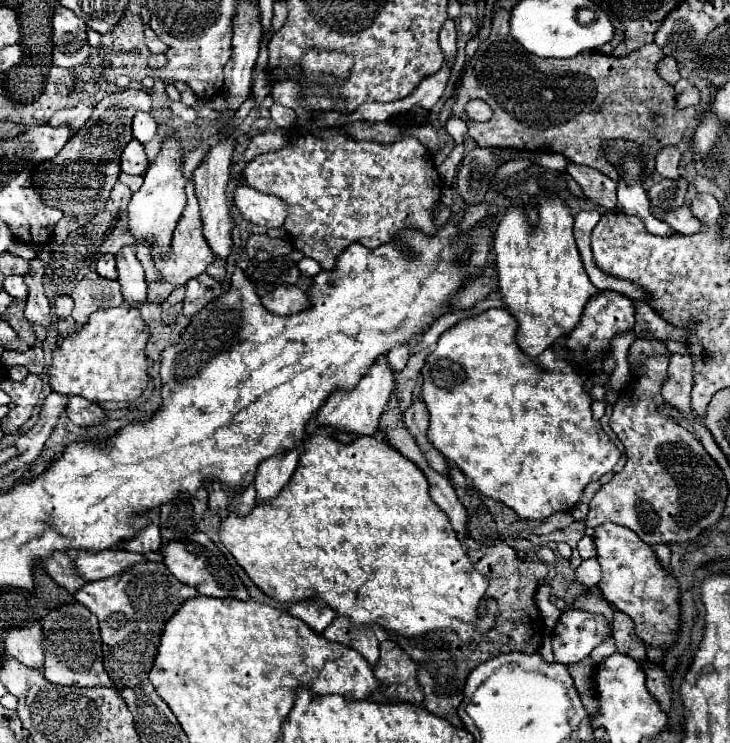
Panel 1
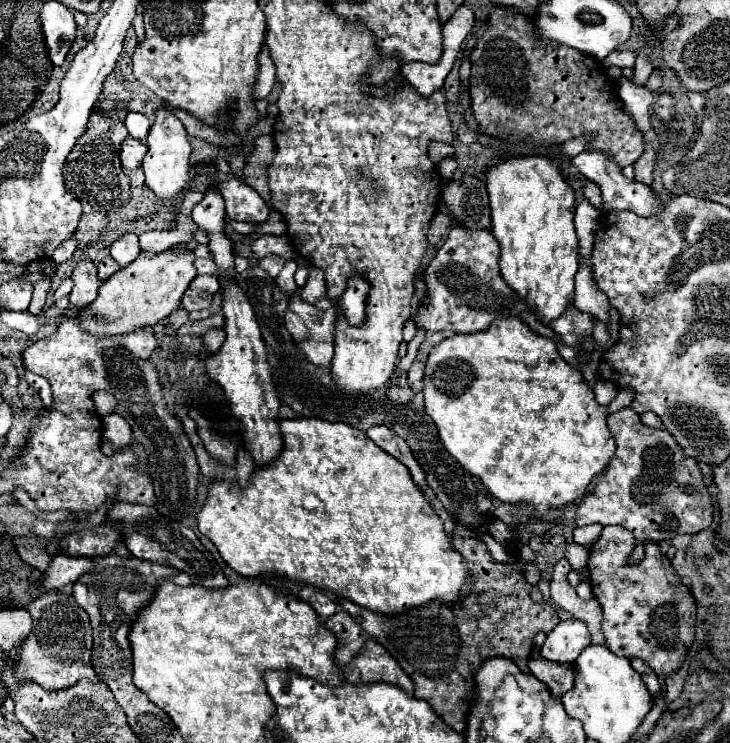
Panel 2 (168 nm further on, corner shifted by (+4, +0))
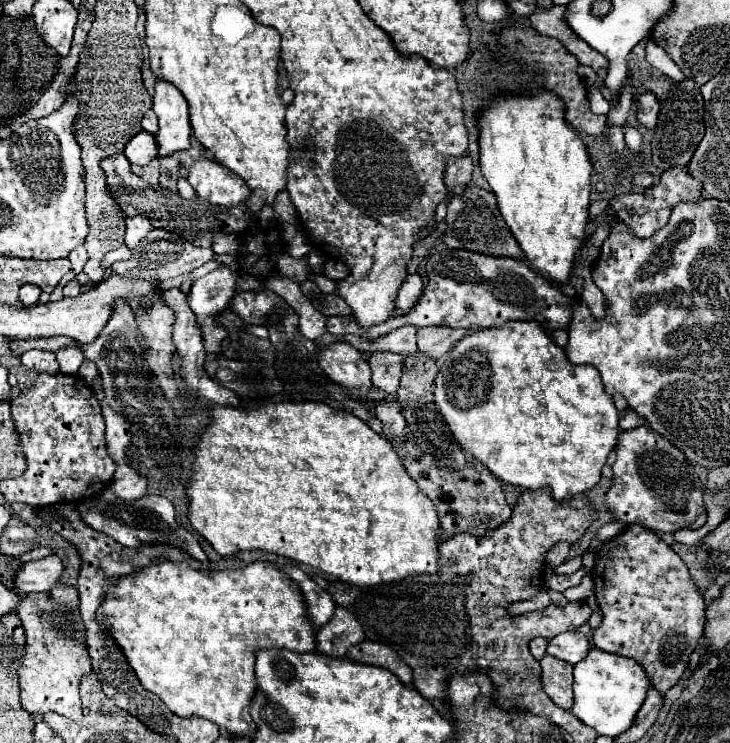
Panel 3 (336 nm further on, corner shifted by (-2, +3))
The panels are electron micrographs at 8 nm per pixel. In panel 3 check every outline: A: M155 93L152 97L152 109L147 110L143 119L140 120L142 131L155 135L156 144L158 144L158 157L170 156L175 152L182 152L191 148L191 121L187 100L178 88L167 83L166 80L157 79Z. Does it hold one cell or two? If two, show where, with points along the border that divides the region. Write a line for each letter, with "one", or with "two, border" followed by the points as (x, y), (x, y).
A: two, border (153, 109), (157, 118), (157, 131), (155, 135)

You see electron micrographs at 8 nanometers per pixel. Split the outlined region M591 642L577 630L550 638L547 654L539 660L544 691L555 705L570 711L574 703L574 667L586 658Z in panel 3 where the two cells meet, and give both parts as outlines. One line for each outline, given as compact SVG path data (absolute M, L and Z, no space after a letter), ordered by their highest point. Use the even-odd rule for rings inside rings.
M577 630L562 632L557 636L550 638L547 648L547 654L555 656L559 660L573 665L586 658L591 647L591 642L581 632Z
M544 654L539 660L544 691L555 705L570 711L574 703L574 667L555 656Z

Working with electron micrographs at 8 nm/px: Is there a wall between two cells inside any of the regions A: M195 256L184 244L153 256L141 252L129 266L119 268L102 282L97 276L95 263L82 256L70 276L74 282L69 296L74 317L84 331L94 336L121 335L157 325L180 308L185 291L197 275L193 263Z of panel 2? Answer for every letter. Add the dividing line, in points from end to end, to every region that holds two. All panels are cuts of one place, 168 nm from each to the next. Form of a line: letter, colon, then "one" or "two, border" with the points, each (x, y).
A: two, border (101, 282), (98, 286), (96, 297), (87, 305), (81, 306), (75, 311)

